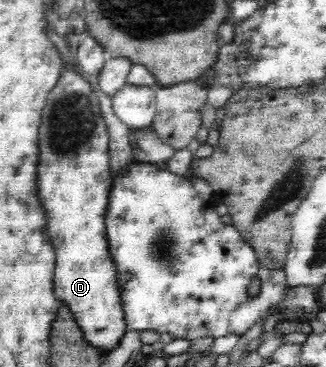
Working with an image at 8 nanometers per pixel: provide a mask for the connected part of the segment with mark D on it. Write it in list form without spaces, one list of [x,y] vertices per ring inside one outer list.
[[[64,68],[55,87],[49,92],[49,99],[43,109],[43,123],[39,127],[39,199],[47,215],[47,237],[56,253],[54,269],[54,290],[56,298],[75,316],[77,326],[83,331],[89,346],[111,351],[113,345],[122,342],[126,334],[120,289],[117,283],[116,267],[108,250],[104,215],[108,208],[108,195],[112,188],[112,171],[108,143],[110,140],[106,121],[101,115],[100,103],[85,78]]]

